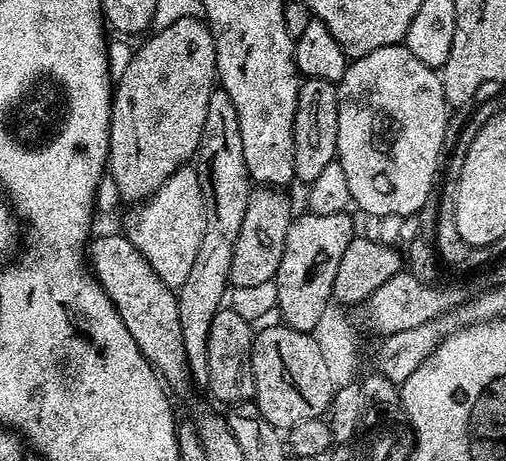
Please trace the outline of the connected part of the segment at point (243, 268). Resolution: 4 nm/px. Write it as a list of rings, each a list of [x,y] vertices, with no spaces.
[[[278,187],[251,188],[248,207],[244,210],[244,223],[240,223],[232,255],[230,282],[234,287],[260,285],[273,280],[283,258],[284,243],[292,220],[290,201]]]

